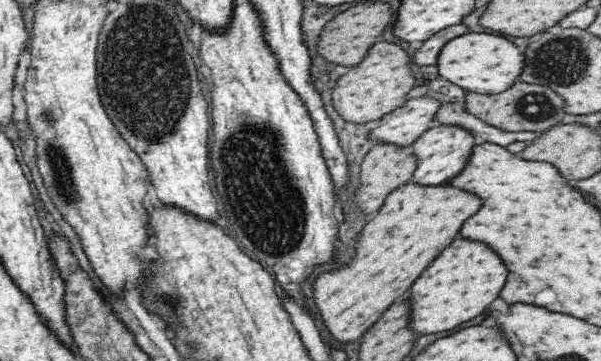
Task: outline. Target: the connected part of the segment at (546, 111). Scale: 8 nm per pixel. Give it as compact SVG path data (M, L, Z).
M518 82L502 94L466 93L466 111L482 121L504 131L543 132L560 124L568 115L564 110L564 98L546 86Z

